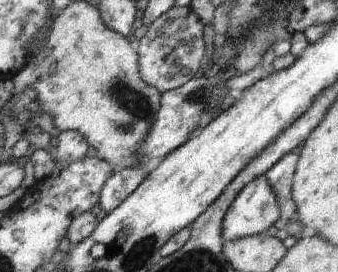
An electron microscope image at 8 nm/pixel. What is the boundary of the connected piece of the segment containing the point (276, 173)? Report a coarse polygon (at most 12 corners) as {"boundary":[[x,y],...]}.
{"boundary":[[286,153],[263,175],[282,216],[297,220],[291,197],[298,155]]}

